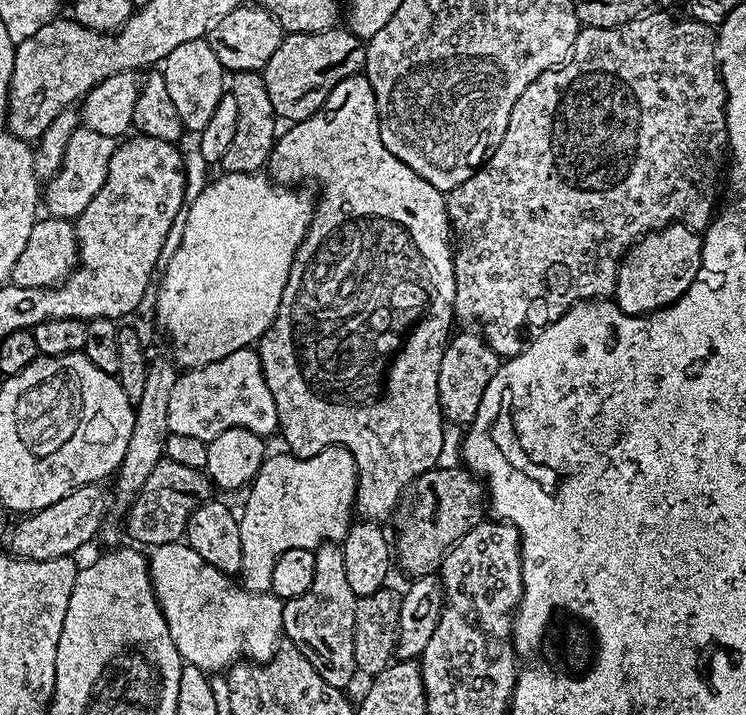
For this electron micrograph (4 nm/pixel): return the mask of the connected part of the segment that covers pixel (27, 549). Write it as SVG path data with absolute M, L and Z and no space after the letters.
M87 484L86 486L82 486L78 490L74 490L70 494L66 494L66 498L58 498L58 502L54 502L50 506L46 506L42 510L38 510L37 512L33 512L31 514L25 515L23 518L17 519L20 520L16 525L13 526L12 529L8 532L8 548L7 551L11 553L11 555L19 556L26 560L53 560L54 558L62 558L63 556L75 557L77 555L76 551L79 550L83 544L88 544L92 539L96 540L98 533L101 531L101 525L104 524L106 520L106 514L104 511L107 510L108 504L104 501L104 492L103 487L100 484Z

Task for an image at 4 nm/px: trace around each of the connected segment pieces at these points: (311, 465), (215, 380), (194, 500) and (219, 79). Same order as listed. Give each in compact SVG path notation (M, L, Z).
M333 446L318 454L297 458L269 455L247 489L244 513L239 513L242 566L238 583L247 592L272 591L274 562L286 550L315 549L321 542L340 542L348 532L356 501L356 463L350 450Z
M249 346L234 350L234 354L226 354L226 358L218 358L200 368L181 371L174 382L174 390L170 390L170 410L168 411L168 431L187 434L190 438L210 441L218 438L231 428L245 428L254 434L268 438L271 432L279 429L278 412L274 406L274 394L270 394L270 386L266 386L266 378L262 374L260 353Z
M167 458L160 460L150 476L146 479L141 490L137 493L132 504L126 509L128 515L128 528L126 524L126 532L137 540L135 543L148 544L147 546L172 546L177 543L176 539L181 539L184 536L184 531L188 525L190 514L198 506L202 506L210 499L214 492L214 485L207 475L201 469L191 468L190 466L182 466L182 462L174 462Z
M207 39L182 42L182 46L170 50L170 54L162 61L162 71L166 90L178 110L178 118L182 118L189 133L200 133L206 122L210 122L214 106L218 106L226 94L226 70L218 62L214 50L210 50Z

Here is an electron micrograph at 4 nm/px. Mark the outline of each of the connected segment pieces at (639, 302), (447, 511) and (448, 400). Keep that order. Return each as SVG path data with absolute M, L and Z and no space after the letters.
M683 222L665 224L635 241L616 270L614 302L626 314L646 316L666 308L686 292L700 269L701 237Z
M437 466L424 472L412 483L410 489L412 505L399 513L394 536L394 560L400 563L408 578L431 576L440 567L449 548L460 543L460 539L486 516L486 489L467 468L443 468Z
M464 330L451 337L444 346L442 366L438 370L438 398L440 411L444 413L445 421L449 425L461 424L467 426L472 423L474 414L478 412L478 402L482 402L482 394L490 384L490 378L500 369L502 360L483 335L476 330Z

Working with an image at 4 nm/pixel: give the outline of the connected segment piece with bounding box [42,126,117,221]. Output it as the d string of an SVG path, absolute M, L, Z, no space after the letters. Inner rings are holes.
M78 126L74 134L70 134L70 142L64 147L64 157L59 168L52 173L42 192L42 204L48 216L56 216L59 220L75 221L77 216L90 206L90 198L98 194L102 182L106 182L106 170L110 170L110 158L114 154L117 141L106 134L98 134L98 130Z

